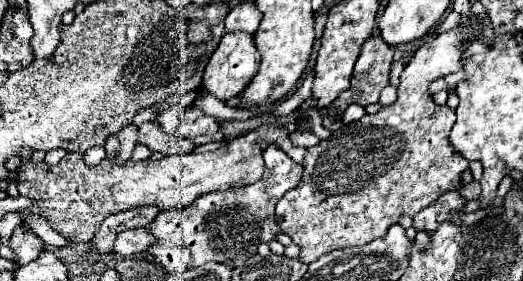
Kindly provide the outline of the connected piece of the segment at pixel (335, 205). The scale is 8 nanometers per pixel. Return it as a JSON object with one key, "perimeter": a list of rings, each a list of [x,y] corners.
{"perimeter":[[[468,23],[466,27],[454,27],[454,29],[450,29],[450,31],[442,33],[442,35],[436,35],[436,37],[428,39],[428,41],[426,41],[426,43],[424,43],[424,45],[422,45],[414,55],[412,55],[412,59],[410,59],[408,65],[404,67],[404,71],[402,71],[402,75],[400,75],[398,99],[396,99],[392,105],[382,107],[376,115],[364,115],[362,119],[344,125],[344,127],[340,129],[340,133],[334,131],[326,141],[320,141],[316,147],[310,147],[310,149],[306,151],[306,159],[304,159],[304,163],[302,163],[302,165],[304,165],[304,173],[302,173],[300,183],[298,183],[294,189],[290,189],[290,191],[288,191],[288,193],[278,201],[278,205],[276,205],[276,223],[280,225],[280,229],[282,229],[286,235],[290,235],[292,243],[300,247],[300,257],[298,257],[298,259],[300,259],[302,263],[318,261],[322,255],[326,255],[326,253],[330,253],[330,251],[334,251],[334,249],[344,249],[344,247],[362,247],[362,245],[370,243],[372,239],[384,237],[386,231],[388,231],[388,227],[394,225],[394,223],[398,223],[398,219],[400,219],[402,215],[414,217],[414,215],[420,213],[424,207],[428,207],[430,203],[434,203],[434,201],[436,201],[442,193],[446,193],[448,189],[458,189],[458,191],[462,193],[464,199],[478,199],[478,197],[480,197],[480,183],[478,183],[478,181],[462,183],[462,175],[464,175],[464,171],[468,169],[468,161],[462,159],[462,157],[458,157],[458,153],[454,153],[454,149],[450,149],[450,143],[448,143],[448,133],[450,133],[452,125],[456,123],[456,113],[454,113],[450,107],[436,105],[436,103],[432,101],[430,93],[428,93],[428,85],[430,85],[434,79],[444,77],[444,75],[448,75],[448,73],[454,73],[454,71],[458,71],[458,69],[462,67],[460,47],[468,45],[468,41],[470,41],[472,37],[478,37],[478,35],[480,35],[480,27],[476,27],[476,25],[478,25],[478,23]]]}

